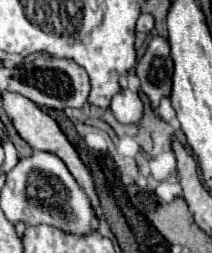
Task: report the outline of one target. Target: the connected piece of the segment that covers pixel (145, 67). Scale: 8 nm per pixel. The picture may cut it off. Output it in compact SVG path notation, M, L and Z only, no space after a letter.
M159 35L151 37L145 55L139 59L135 67L135 73L141 81L141 91L147 95L151 109L157 109L159 101L171 95L173 61L167 39Z

